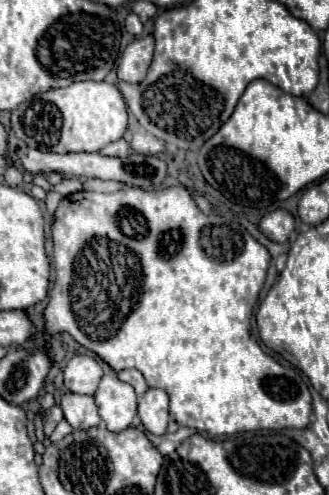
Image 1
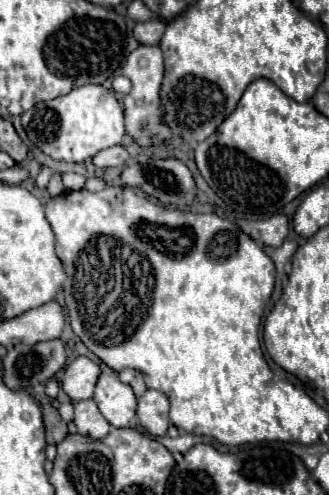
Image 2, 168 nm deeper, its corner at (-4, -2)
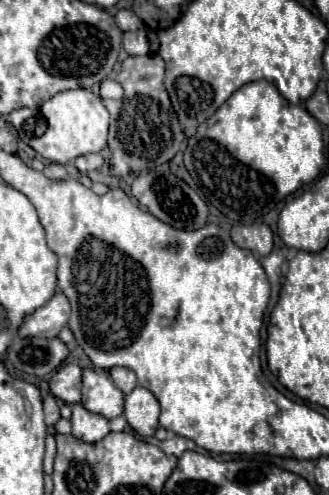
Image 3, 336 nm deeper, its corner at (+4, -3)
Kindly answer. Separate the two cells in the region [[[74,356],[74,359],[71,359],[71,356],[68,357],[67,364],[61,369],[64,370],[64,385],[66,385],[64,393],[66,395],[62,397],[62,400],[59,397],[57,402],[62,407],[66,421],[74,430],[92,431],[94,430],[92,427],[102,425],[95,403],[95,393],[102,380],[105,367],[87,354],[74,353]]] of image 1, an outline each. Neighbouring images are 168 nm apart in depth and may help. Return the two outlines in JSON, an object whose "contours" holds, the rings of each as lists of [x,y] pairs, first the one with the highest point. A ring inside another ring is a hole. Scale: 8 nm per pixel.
{"contours":[[[[74,353],[74,359],[68,357],[64,370],[64,385],[66,391],[80,395],[95,396],[102,380],[104,365],[87,354]]],[[[64,391],[66,395],[58,399],[58,404],[62,407],[66,421],[74,430],[94,430],[92,427],[102,425],[98,409],[95,403],[95,396],[80,395]]]]}

